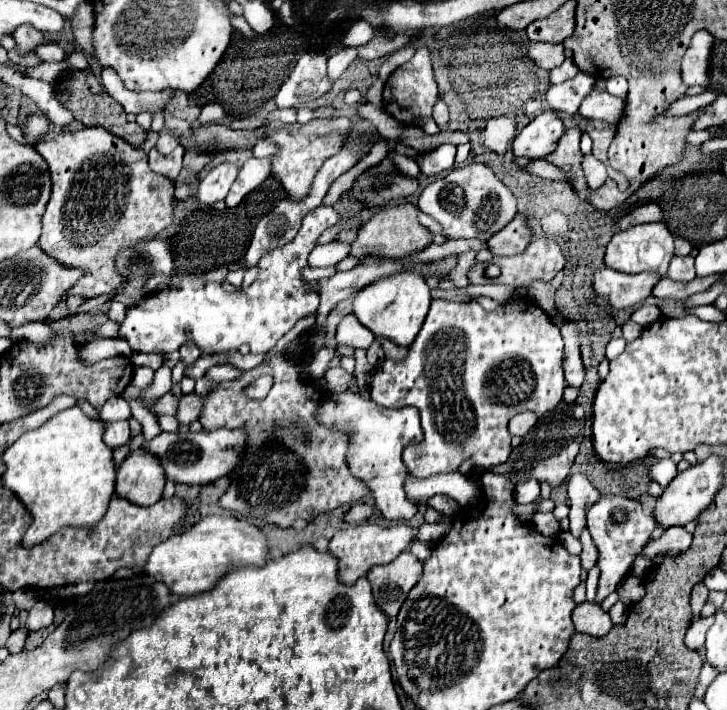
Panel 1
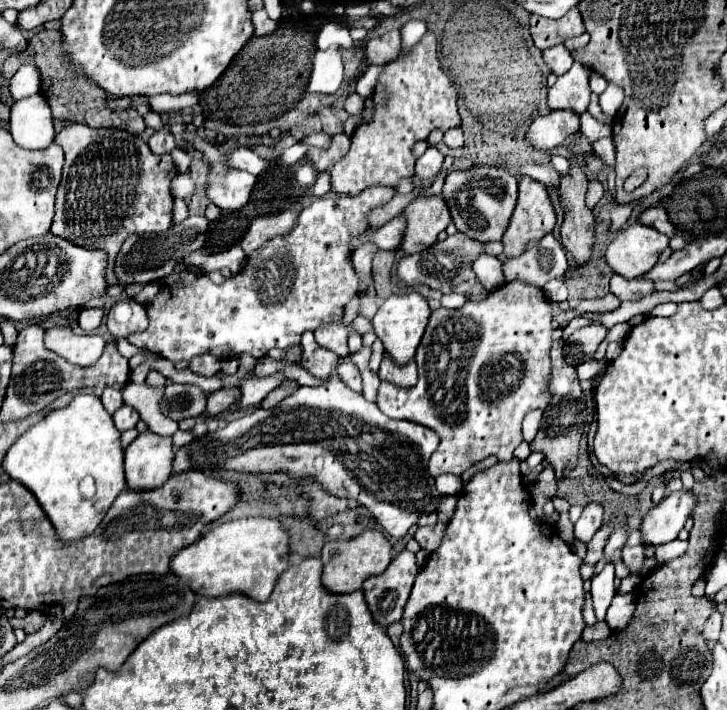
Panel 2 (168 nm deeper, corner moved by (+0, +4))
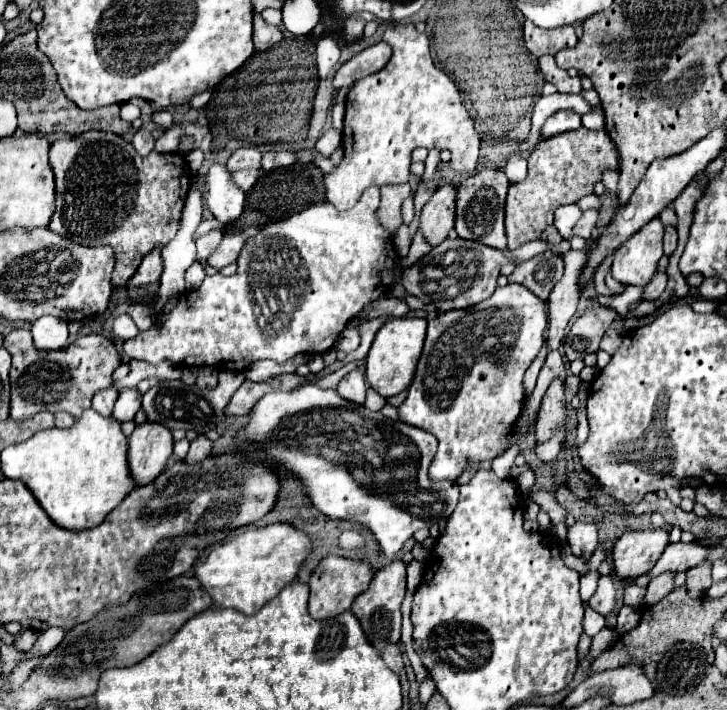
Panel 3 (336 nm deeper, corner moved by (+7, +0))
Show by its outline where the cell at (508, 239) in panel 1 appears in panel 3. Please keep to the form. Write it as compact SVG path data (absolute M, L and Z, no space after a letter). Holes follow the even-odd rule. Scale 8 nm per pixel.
M580 127L576 131L542 139L528 157L528 177L522 183L510 185L508 189L505 203L507 248L512 251L528 241L540 239L542 231L552 225L554 211L560 205L576 203L584 195L594 193L594 185L602 181L602 173L606 169L618 171L618 167L620 155L610 135L606 135L606 129L590 131Z

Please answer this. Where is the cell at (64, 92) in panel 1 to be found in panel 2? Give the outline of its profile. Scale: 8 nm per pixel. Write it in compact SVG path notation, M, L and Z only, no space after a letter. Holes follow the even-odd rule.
M39 31L35 33L31 39L29 39L29 49L15 55L15 57L9 57L3 65L3 75L7 79L11 79L15 75L15 71L23 65L23 63L33 63L39 71L41 71L41 93L43 97L47 99L47 103L51 105L51 111L53 111L53 117L59 119L59 121L71 121L71 123L85 123L89 127L115 127L115 129L125 129L133 135L141 135L145 131L145 121L143 117L133 109L125 109L121 113L113 113L105 107L105 97L107 93L97 87L97 85L91 85L87 83L87 77L85 75L79 75L75 73L73 69L67 69L67 55L63 53L61 45L63 39L61 39L61 31Z

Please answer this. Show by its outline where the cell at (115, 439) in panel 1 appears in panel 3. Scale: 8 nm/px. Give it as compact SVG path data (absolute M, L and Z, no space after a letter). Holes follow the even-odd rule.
M134 387L134 389L122 389L120 391L120 397L116 401L116 407L114 407L114 419L116 421L132 421L134 415L138 413L142 405L142 393Z

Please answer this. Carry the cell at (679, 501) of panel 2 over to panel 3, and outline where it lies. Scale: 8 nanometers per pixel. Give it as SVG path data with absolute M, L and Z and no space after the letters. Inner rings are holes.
M646 529L624 533L612 547L612 565L618 579L636 579L652 571L668 545L666 529Z

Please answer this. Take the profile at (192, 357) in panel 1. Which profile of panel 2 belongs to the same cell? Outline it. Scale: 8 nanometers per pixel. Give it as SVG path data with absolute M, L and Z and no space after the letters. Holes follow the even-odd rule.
M199 355L197 359L189 361L189 369L197 375L205 375L211 377L219 371L219 359L215 355Z

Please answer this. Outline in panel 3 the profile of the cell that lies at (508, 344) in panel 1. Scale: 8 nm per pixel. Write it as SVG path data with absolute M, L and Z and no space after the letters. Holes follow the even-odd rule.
M508 283L506 287L498 287L496 293L474 305L474 307L468 307L468 309L456 309L456 311L446 311L446 313L440 313L438 317L430 319L428 321L428 335L426 335L426 343L424 343L424 351L422 351L422 357L420 357L420 363L418 363L418 369L416 369L416 375L414 375L414 381L408 389L408 397L406 401L398 407L398 413L400 413L400 419L404 423L410 423L414 427L420 427L432 435L436 435L436 439L440 441L438 445L438 453L436 453L436 459L434 463L430 465L430 479L432 481L440 481L440 479L458 479L460 473L464 471L464 467L468 463L480 463L484 459L496 459L498 455L504 453L504 445L506 445L506 439L508 435L512 433L512 425L516 423L520 411L522 411L522 405L524 405L524 387L522 387L522 379L524 379L524 373L526 369L530 367L530 363L536 359L536 355L540 353L542 345L544 345L544 331L546 331L546 325L548 325L548 315L546 315L546 303L542 303L534 293L530 293L524 285L518 285L518 283Z

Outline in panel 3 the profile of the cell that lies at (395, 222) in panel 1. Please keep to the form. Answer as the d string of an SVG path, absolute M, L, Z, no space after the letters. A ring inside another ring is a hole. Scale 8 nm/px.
M444 185L436 189L432 199L422 209L420 229L432 247L440 245L454 229L454 199L456 185Z

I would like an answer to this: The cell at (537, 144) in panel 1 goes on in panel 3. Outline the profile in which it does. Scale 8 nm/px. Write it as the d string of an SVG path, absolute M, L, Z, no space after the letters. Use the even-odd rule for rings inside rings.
M558 111L554 115L550 115L542 127L542 139L548 139L552 135L564 133L564 131L574 131L578 129L580 123L580 115L574 111Z

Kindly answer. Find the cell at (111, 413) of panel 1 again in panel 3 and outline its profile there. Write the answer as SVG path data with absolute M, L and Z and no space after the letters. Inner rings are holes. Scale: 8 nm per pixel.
M114 387L104 389L104 391L98 391L98 395L94 395L94 399L92 399L92 407L94 407L102 417L110 417L116 399L118 399L118 391L116 391Z

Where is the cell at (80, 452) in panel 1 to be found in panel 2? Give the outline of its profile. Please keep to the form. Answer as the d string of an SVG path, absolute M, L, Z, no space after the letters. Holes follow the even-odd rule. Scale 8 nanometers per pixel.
M77 395L69 405L53 411L53 415L25 431L11 445L1 467L11 479L23 483L35 495L61 541L79 541L83 537L89 537L97 529L107 509L127 487L123 475L123 449L119 437L121 433L115 429L111 415L101 405L101 399L97 399L95 395Z

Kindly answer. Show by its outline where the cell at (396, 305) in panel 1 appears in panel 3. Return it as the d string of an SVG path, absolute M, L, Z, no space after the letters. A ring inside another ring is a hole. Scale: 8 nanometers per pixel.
M392 317L382 325L366 357L366 379L376 393L380 393L382 397L390 397L410 387L414 377L414 367L418 365L418 355L422 355L424 337L426 337L426 319Z

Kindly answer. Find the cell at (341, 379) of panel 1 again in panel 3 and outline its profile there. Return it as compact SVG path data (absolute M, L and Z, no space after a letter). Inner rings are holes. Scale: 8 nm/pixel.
M354 369L348 375L344 375L344 379L338 385L338 395L342 395L344 399L364 405L366 401L366 379L364 379L364 369Z

